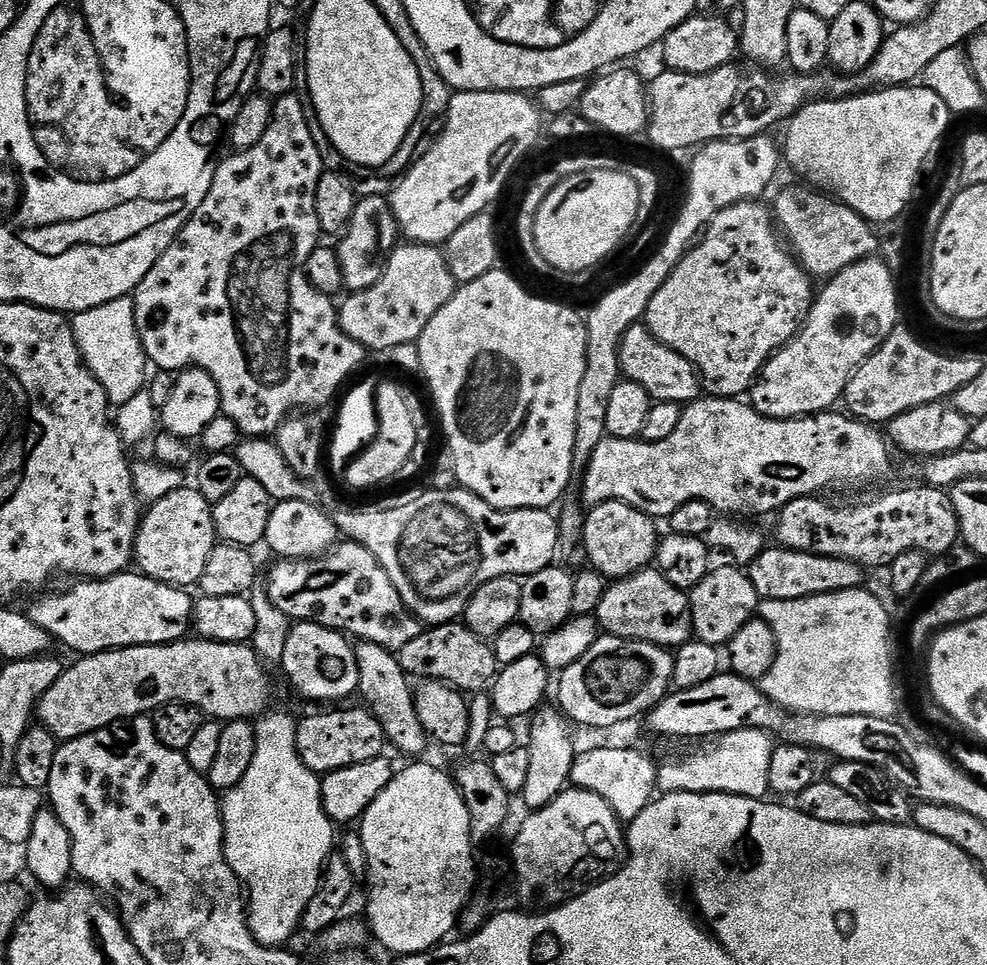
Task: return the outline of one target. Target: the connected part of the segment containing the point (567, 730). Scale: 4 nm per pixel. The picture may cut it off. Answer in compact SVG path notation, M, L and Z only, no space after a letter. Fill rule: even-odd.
M541 707L530 720L530 723L532 723L532 733L529 734L528 741L526 741L526 747L530 754L530 770L528 771L526 786L522 793L522 799L524 799L524 804L528 807L528 810L547 808L550 802L554 802L566 791L572 779L572 767L578 755L578 747L576 748L575 742L572 741L572 731L574 731L574 728L568 717L564 715L559 707L548 707Z

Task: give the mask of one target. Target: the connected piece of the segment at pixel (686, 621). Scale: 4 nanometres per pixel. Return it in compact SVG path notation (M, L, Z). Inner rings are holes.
M652 566L609 583L594 615L597 624L609 636L650 642L669 650L682 647L694 636L689 593L678 590L678 586L670 586L670 582Z

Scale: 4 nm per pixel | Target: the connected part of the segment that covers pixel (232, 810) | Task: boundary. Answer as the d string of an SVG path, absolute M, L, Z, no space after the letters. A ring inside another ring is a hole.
M275 710L257 719L254 762L250 762L250 770L246 770L242 782L227 789L222 796L224 856L246 889L248 928L259 944L266 944L270 948L284 946L301 927L306 906L310 906L310 898L314 898L319 890L326 865L333 855L332 843L336 840L337 832L324 809L321 777L310 771L298 754L297 723L297 717Z

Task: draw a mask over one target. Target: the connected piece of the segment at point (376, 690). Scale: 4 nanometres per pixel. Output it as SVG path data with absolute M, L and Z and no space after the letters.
M369 640L355 645L358 658L358 672L360 674L359 695L364 695L363 703L378 718L378 722L384 731L384 739L392 744L404 756L408 758L420 758L430 745L428 731L422 726L422 722L416 713L414 688L410 683L407 672L402 670L397 653L395 651L378 646Z

